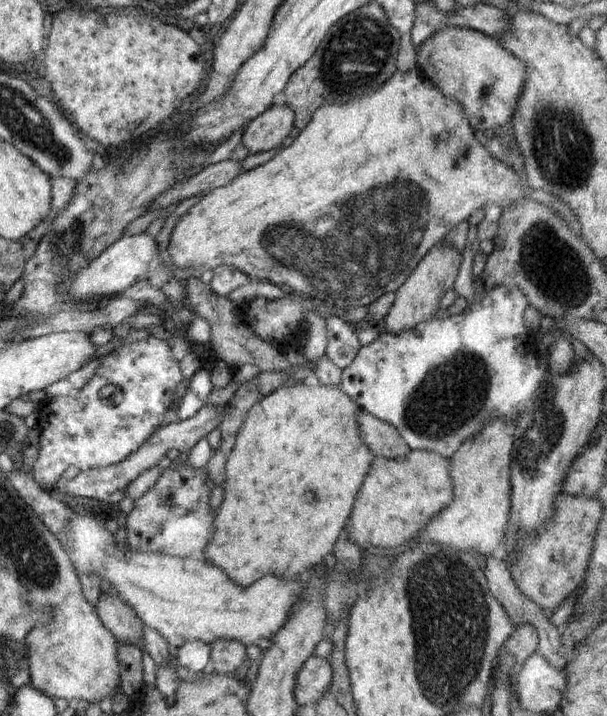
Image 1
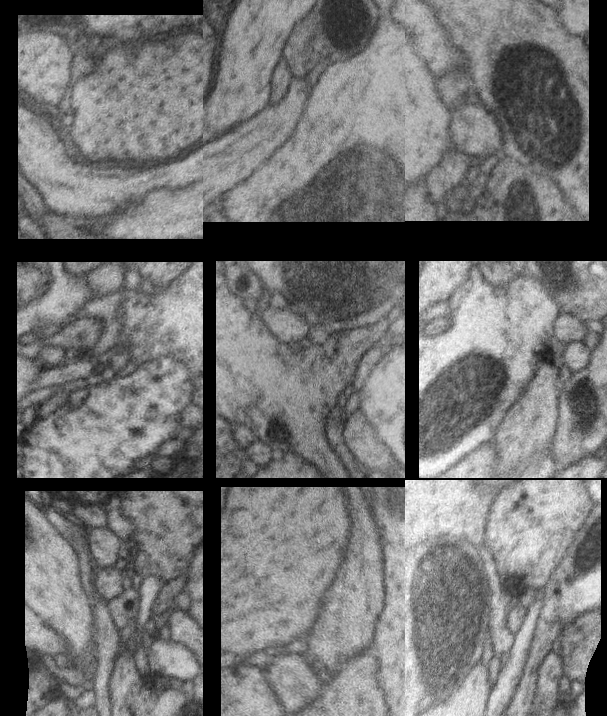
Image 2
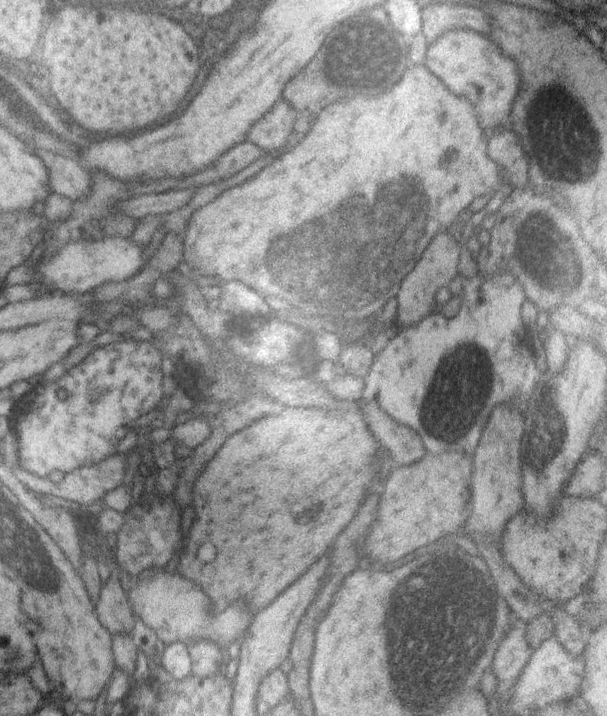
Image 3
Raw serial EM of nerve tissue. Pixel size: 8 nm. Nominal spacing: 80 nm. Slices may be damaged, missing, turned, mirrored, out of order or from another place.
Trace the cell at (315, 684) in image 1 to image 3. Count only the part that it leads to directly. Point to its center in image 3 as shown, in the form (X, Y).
(271, 691)

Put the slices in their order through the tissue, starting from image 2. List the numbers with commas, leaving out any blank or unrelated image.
2, 3, 1

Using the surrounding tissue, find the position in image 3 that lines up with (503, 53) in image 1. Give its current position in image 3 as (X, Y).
(513, 56)

